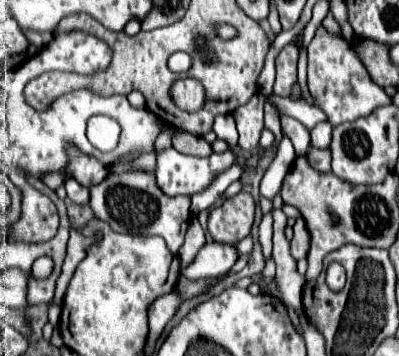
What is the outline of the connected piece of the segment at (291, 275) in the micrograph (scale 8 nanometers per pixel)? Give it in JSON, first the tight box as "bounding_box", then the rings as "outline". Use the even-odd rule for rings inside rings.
{"bounding_box":[273,209,305,309],"outline":[[[283,209],[273,211],[273,259],[277,263],[277,285],[281,297],[295,309],[301,307],[301,289],[305,285],[305,277],[297,271],[297,261],[289,251],[289,241],[283,235],[287,225],[287,217]]]}

